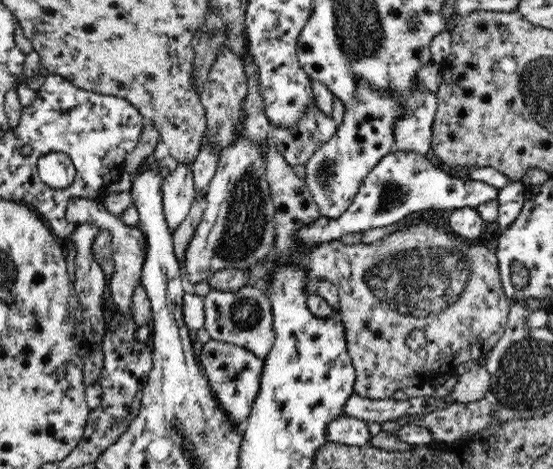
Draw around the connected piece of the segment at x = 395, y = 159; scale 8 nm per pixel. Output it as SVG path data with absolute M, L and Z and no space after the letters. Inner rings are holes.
M394 150L389 155L385 155L377 163L375 169L364 177L355 199L339 219L319 217L313 225L297 233L297 240L305 246L310 246L317 242L339 239L345 233L366 232L373 228L397 223L415 211L435 215L437 211L445 209L457 210L463 207L476 209L481 203L489 203L489 201L498 199L499 191L499 188L482 181L473 181L468 178L461 180L453 176L450 171L436 164L428 155Z

